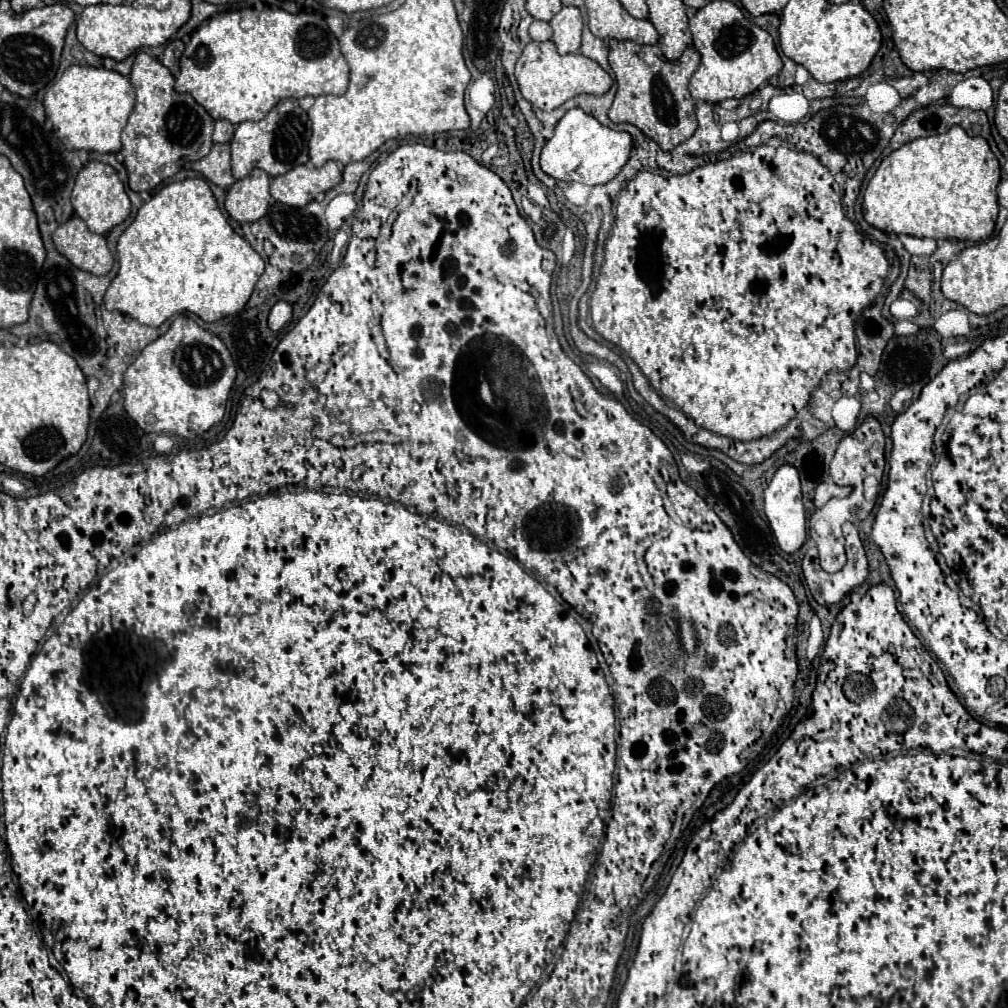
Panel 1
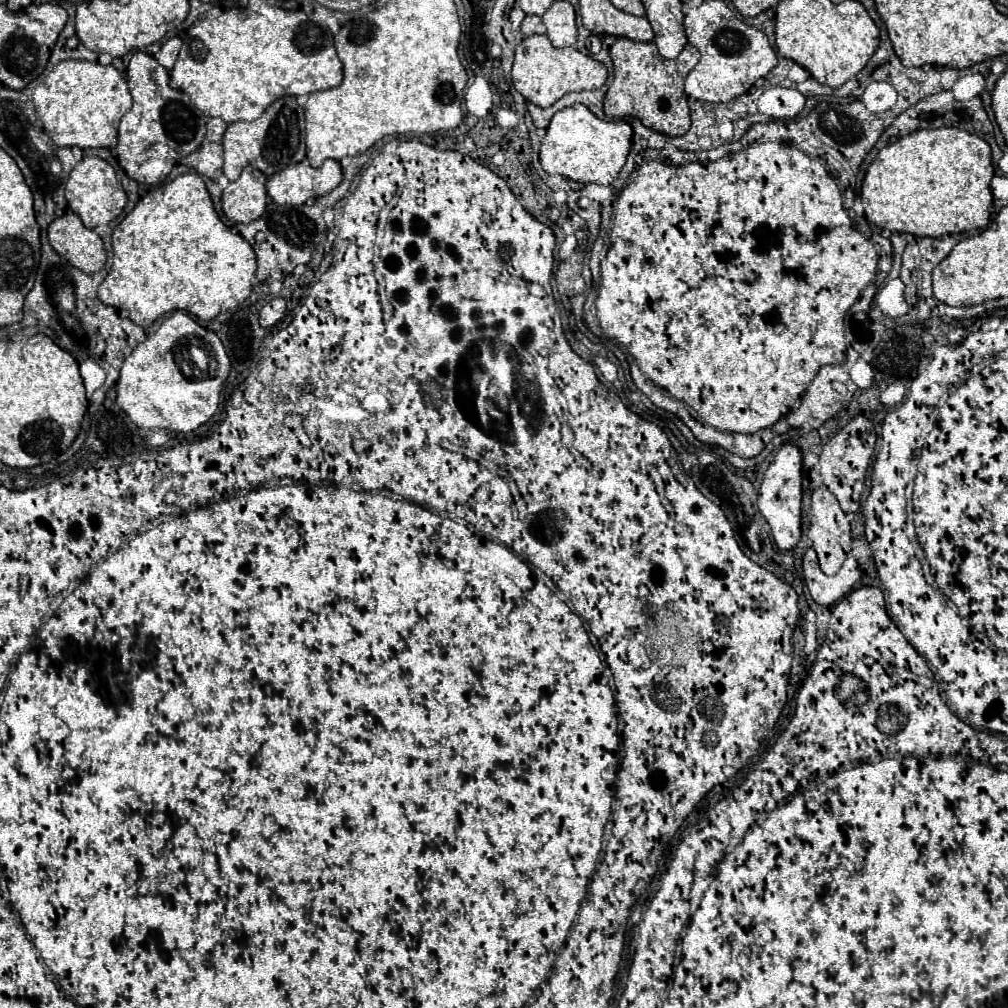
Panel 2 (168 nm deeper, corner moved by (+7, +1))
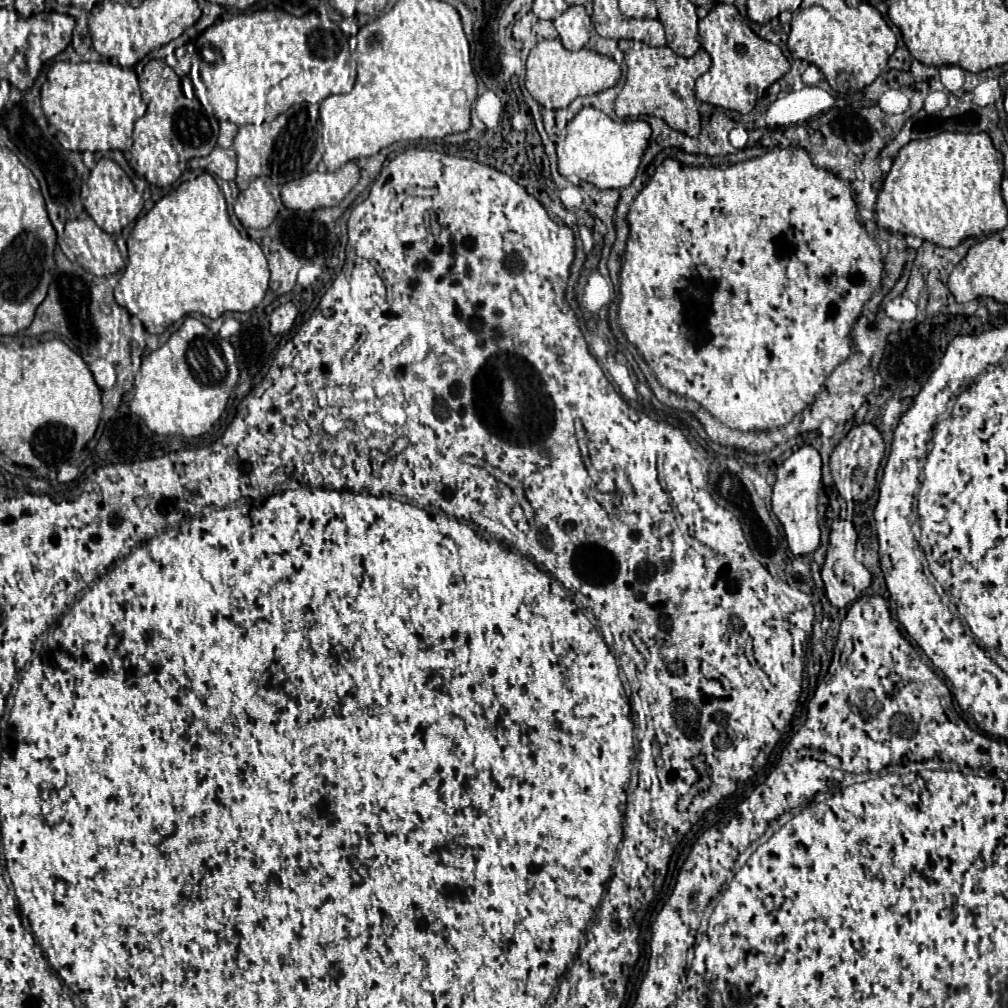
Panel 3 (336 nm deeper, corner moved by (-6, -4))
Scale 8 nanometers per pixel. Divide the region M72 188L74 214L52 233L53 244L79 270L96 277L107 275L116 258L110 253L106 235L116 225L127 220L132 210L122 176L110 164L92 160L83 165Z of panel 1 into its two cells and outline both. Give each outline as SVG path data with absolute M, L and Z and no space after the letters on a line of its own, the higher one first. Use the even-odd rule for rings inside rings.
M92 160L83 165L72 188L73 213L84 220L90 232L106 236L112 228L127 220L131 213L132 206L122 176L110 164Z
M75 214L56 228L52 241L71 264L96 277L107 275L115 263L106 236L90 232L84 220Z

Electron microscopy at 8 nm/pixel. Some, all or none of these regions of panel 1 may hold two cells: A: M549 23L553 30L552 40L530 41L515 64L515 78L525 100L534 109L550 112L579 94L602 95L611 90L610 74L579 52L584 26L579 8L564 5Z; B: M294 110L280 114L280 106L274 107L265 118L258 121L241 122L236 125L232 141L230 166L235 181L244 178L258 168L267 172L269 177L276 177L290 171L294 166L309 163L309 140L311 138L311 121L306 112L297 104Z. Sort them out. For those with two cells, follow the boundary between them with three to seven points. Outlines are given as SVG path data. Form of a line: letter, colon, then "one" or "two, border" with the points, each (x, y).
A: two, border (550, 41), (561, 54), (578, 51)
B: one

